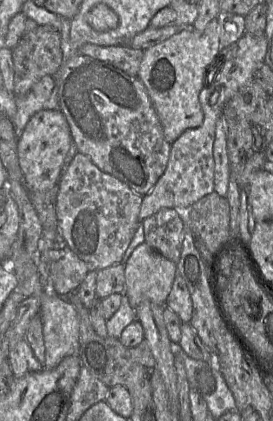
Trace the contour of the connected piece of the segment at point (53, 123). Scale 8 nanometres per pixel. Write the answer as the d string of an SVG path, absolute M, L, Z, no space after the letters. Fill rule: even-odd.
M60 109L41 110L29 119L17 142L19 165L28 192L44 192L58 185L72 143L69 124Z

